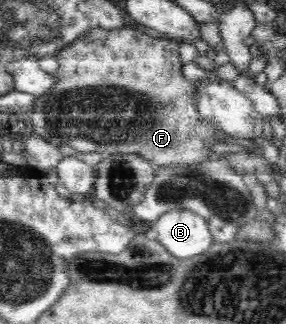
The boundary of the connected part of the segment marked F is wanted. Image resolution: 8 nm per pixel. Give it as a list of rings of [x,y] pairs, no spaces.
[[[124,26],[113,30],[97,28],[89,32],[89,34],[79,36],[73,44],[67,46],[56,54],[57,62],[59,62],[59,69],[55,72],[55,75],[57,75],[57,84],[45,92],[45,94],[37,95],[35,97],[32,111],[28,114],[29,124],[32,124],[35,134],[43,136],[45,141],[49,141],[57,148],[62,144],[67,144],[67,146],[82,153],[93,152],[106,156],[117,153],[137,155],[148,160],[153,165],[193,165],[197,163],[205,163],[207,156],[209,156],[209,146],[207,146],[207,144],[221,142],[221,140],[217,140],[217,136],[223,132],[222,130],[219,132],[220,128],[211,126],[208,122],[204,122],[204,118],[200,118],[200,114],[197,112],[196,107],[196,90],[198,85],[195,83],[189,83],[183,79],[183,73],[181,73],[181,70],[183,70],[184,62],[179,58],[179,46],[180,44],[178,42],[172,42],[165,38],[152,38],[141,31],[135,30],[135,28]]]

